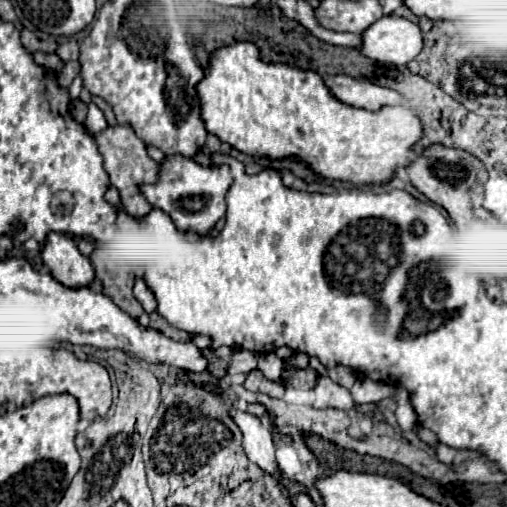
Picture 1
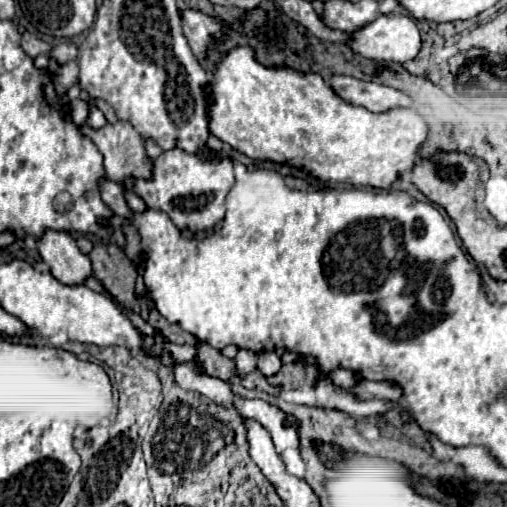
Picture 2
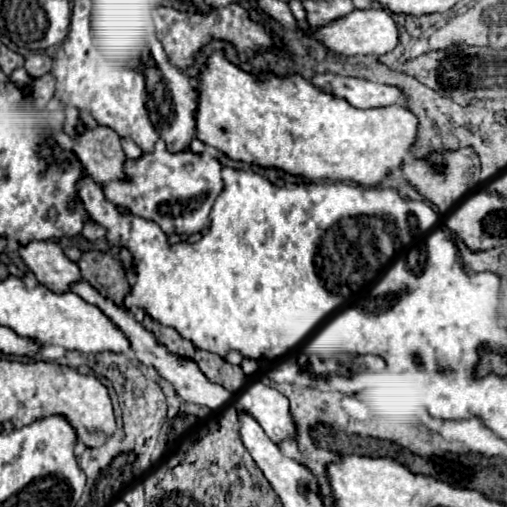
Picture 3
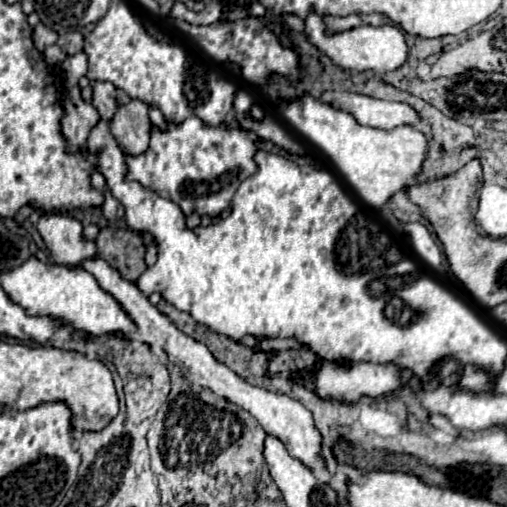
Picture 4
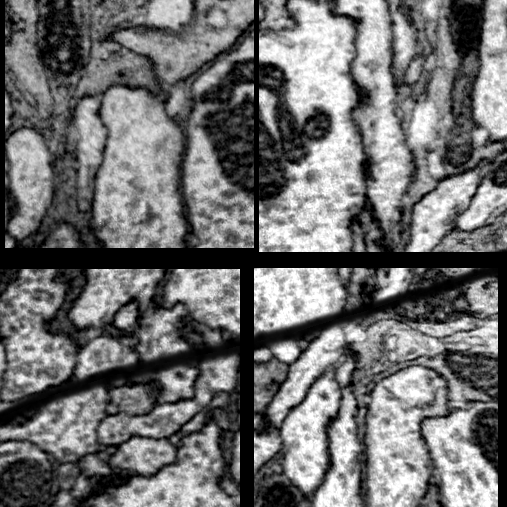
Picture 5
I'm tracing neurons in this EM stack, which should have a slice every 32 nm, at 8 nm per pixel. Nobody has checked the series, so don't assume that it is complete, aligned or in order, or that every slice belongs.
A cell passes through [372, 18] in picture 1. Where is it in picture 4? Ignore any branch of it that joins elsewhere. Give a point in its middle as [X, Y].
[334, 24]

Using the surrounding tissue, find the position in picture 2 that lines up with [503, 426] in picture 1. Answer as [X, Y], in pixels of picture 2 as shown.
[503, 426]

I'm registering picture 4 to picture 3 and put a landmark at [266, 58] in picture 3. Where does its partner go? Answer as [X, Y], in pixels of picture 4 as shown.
[275, 74]

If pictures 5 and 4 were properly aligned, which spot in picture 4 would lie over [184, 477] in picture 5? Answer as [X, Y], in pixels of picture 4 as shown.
[47, 160]

